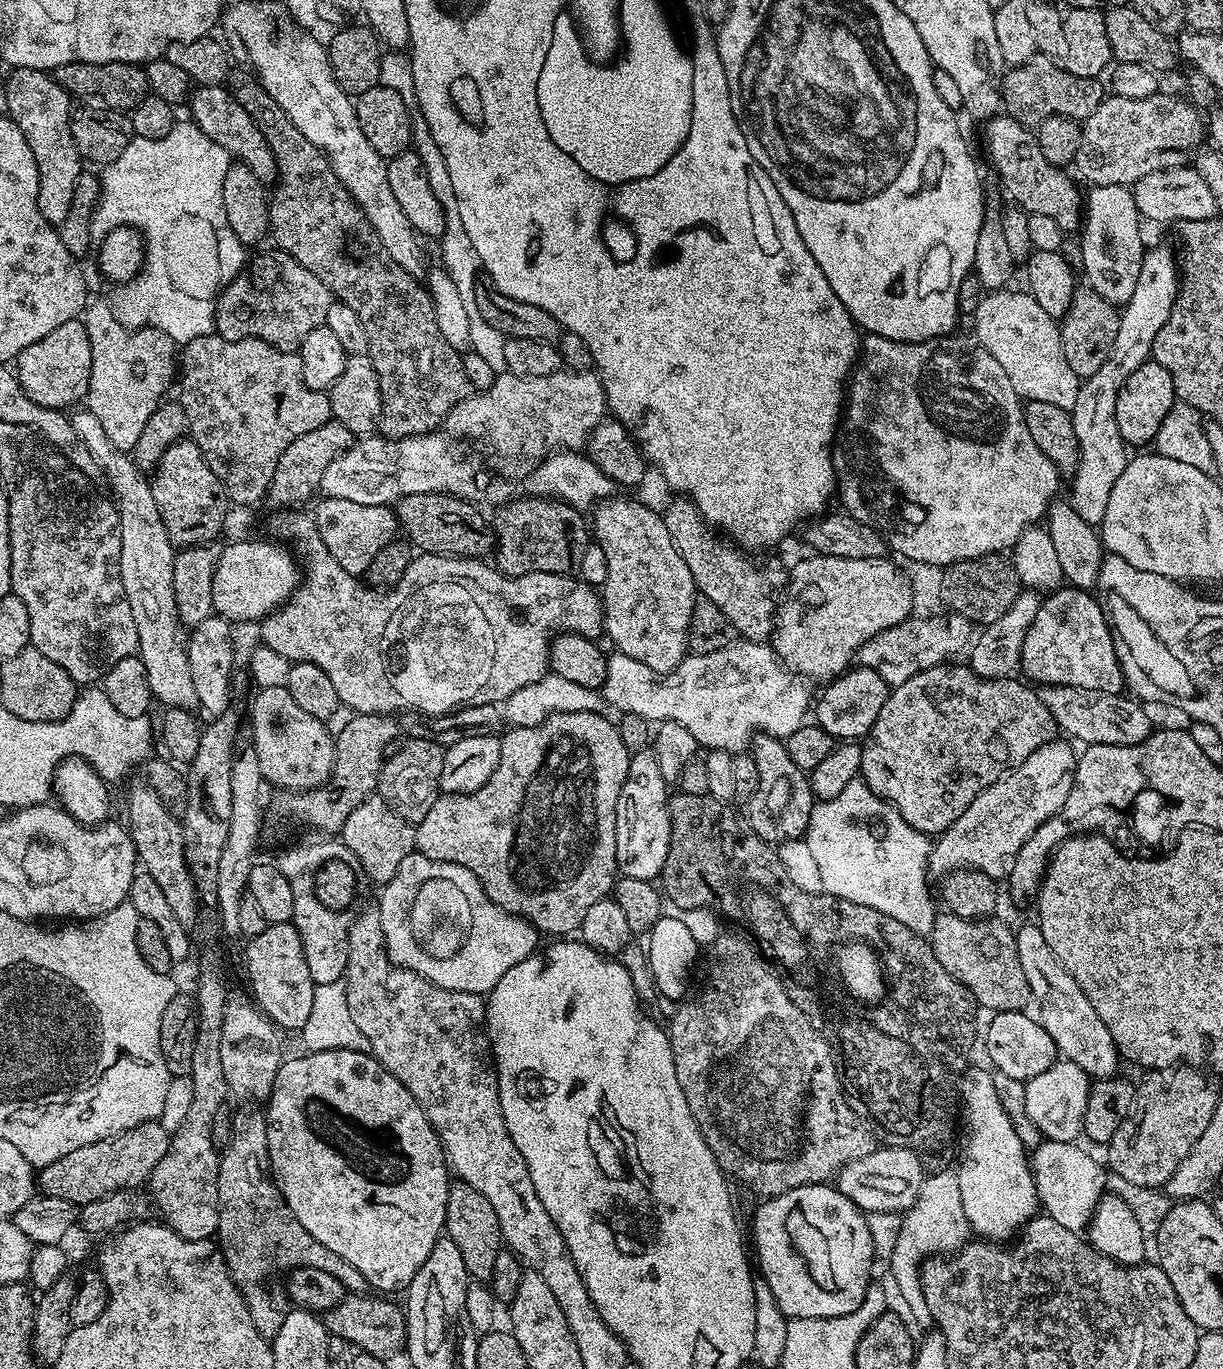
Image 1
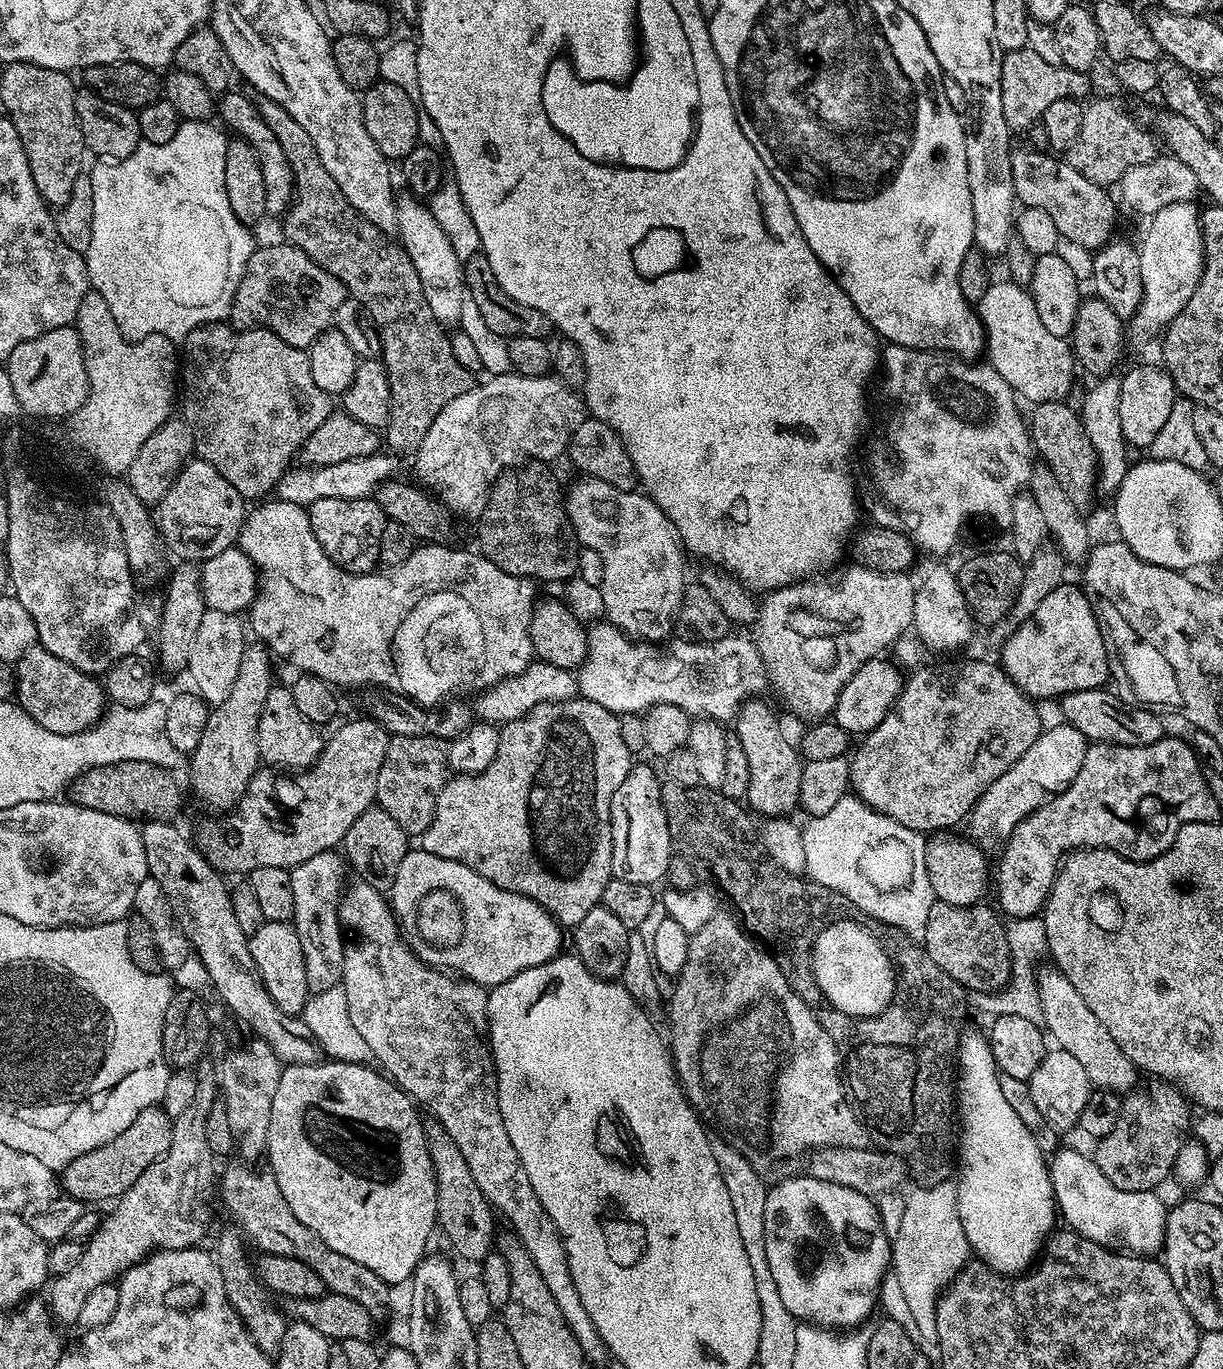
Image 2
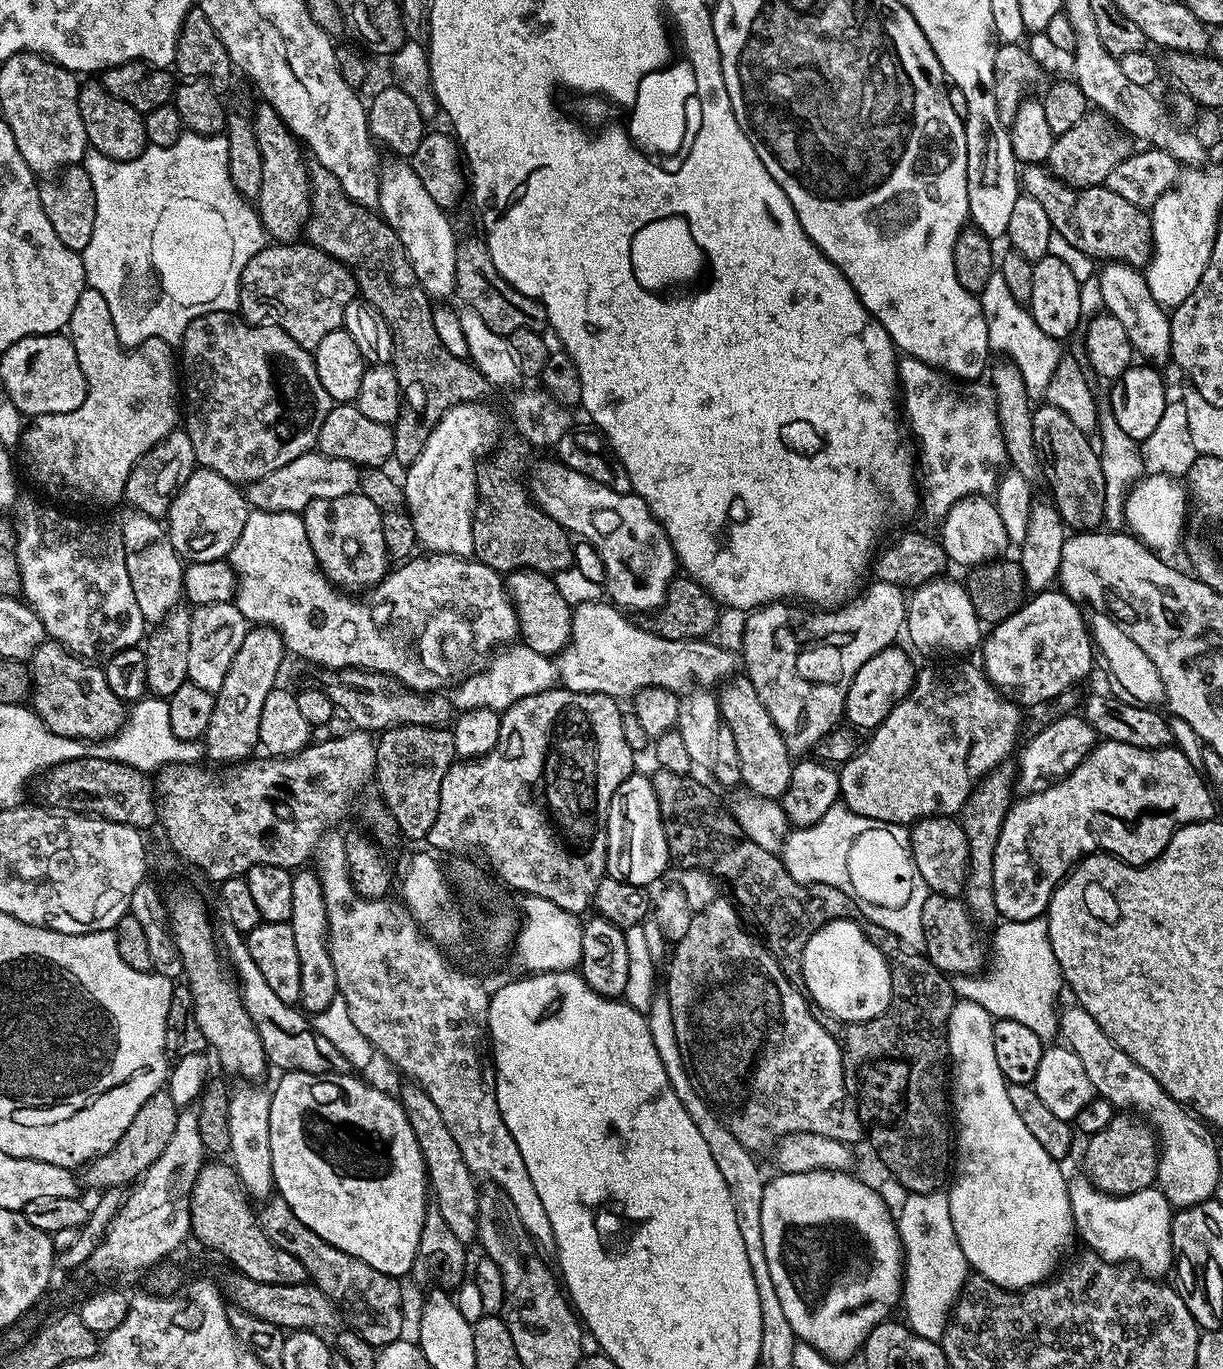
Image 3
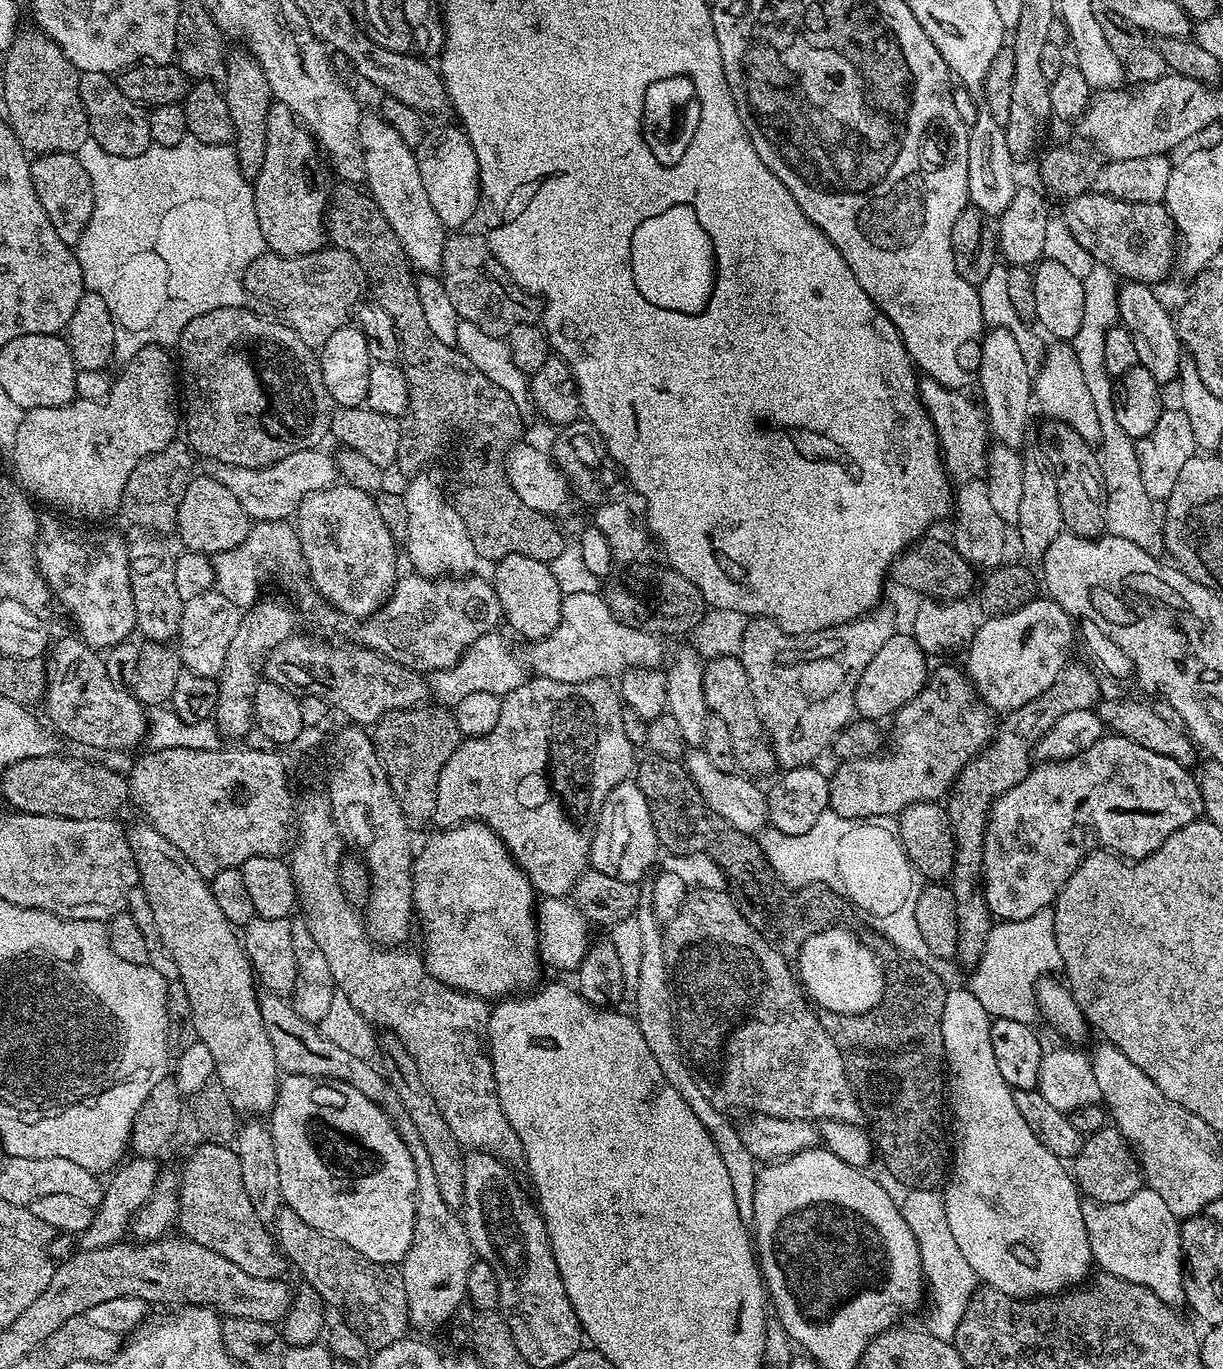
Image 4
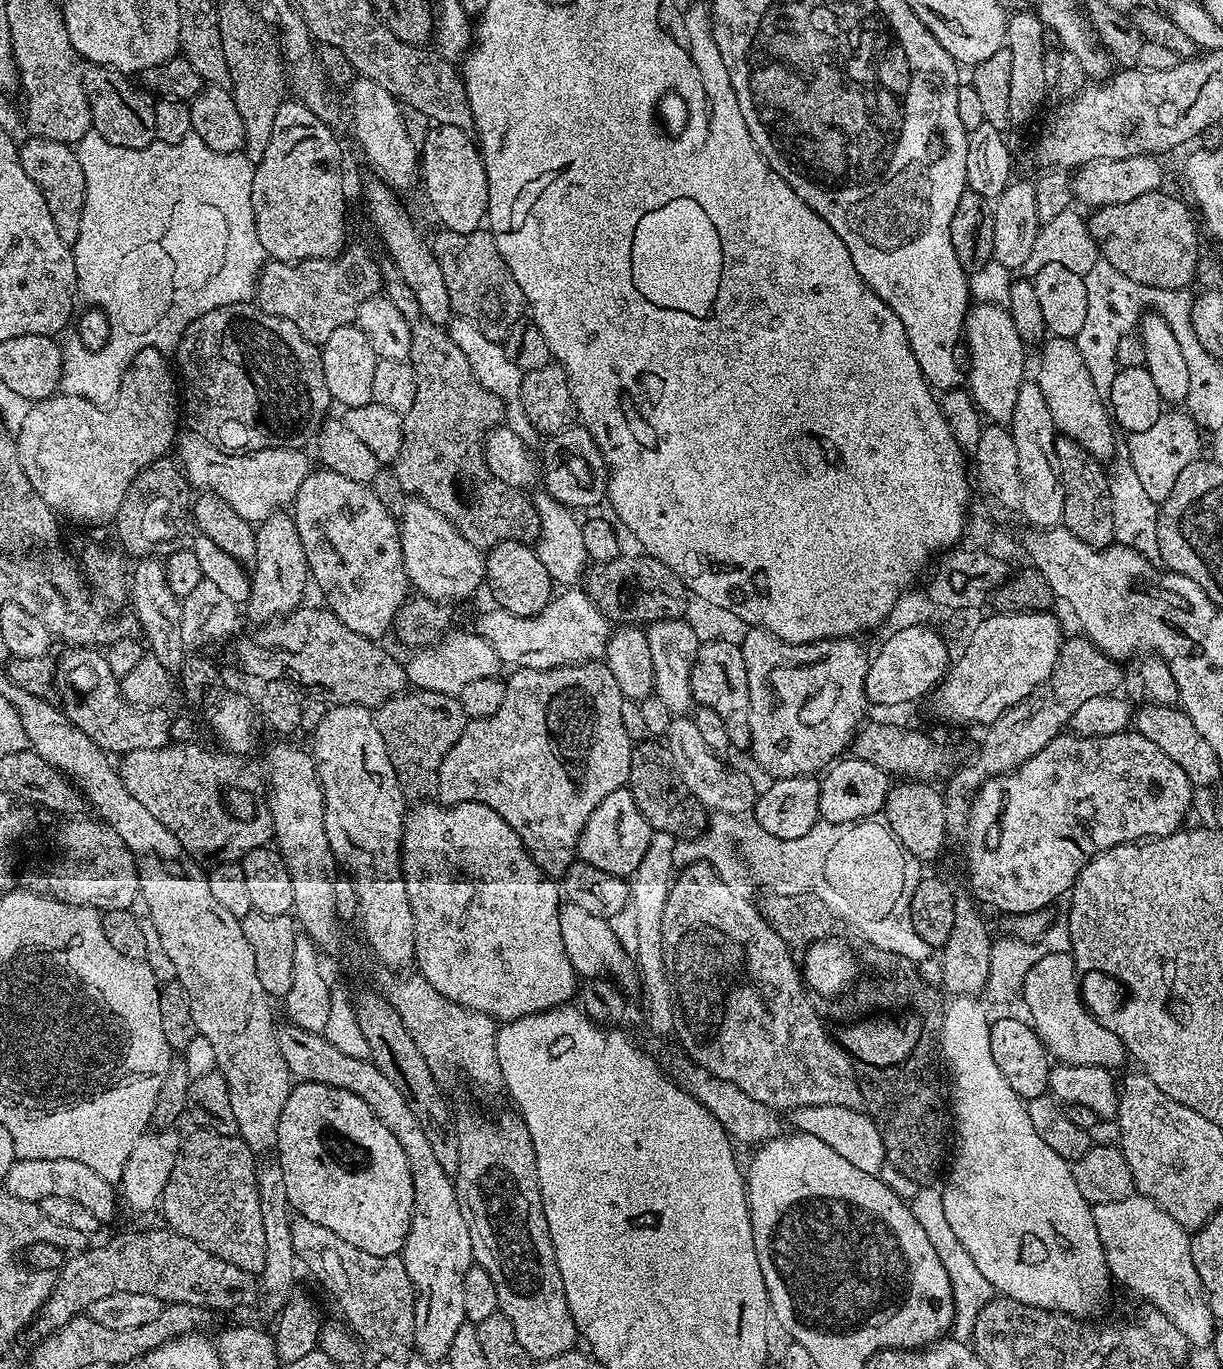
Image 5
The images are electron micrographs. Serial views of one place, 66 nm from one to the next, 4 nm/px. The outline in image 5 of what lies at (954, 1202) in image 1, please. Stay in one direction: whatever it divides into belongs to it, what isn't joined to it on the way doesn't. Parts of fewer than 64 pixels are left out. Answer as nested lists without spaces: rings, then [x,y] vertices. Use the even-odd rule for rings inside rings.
[[[932,1186],[921,1187],[917,1191],[916,1197],[910,1201],[910,1207],[918,1226],[922,1226],[922,1230],[926,1230],[926,1238],[930,1238],[930,1246],[934,1246],[934,1250],[938,1250],[938,1258],[942,1258],[942,1266],[946,1266],[946,1274],[952,1283],[957,1321],[961,1325],[963,1323],[971,1325],[981,1308],[993,1299],[994,1289],[990,1282],[986,1282],[986,1278],[982,1278],[982,1270],[978,1270],[978,1266],[974,1266],[974,1258],[970,1258],[970,1254],[966,1254],[962,1242],[958,1242],[958,1238],[954,1238],[954,1230],[950,1230],[950,1222],[946,1222],[941,1193],[937,1189],[935,1192],[934,1189],[935,1187]]]

